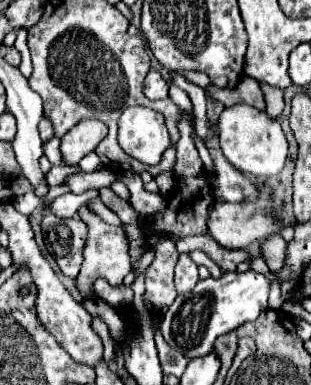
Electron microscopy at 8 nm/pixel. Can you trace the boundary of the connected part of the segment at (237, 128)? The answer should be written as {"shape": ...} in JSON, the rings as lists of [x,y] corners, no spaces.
{"shape":[[[234,104],[230,108],[224,108],[218,118],[218,136],[224,156],[230,158],[238,170],[254,174],[256,178],[268,178],[282,172],[288,154],[288,142],[280,128],[280,122],[270,118],[266,112],[248,104]]]}

